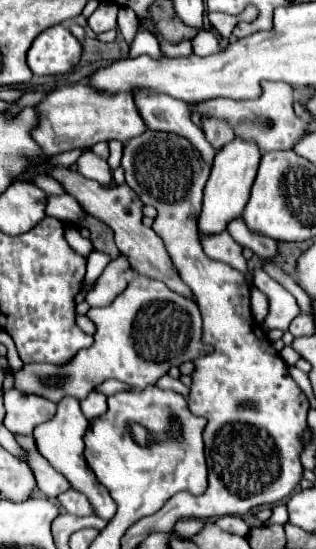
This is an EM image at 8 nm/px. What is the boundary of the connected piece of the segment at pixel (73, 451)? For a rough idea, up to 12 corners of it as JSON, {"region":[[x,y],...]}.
{"region":[[62,398],[36,426],[40,454],[84,492],[96,516],[116,502],[86,464],[88,420],[76,398]]}

